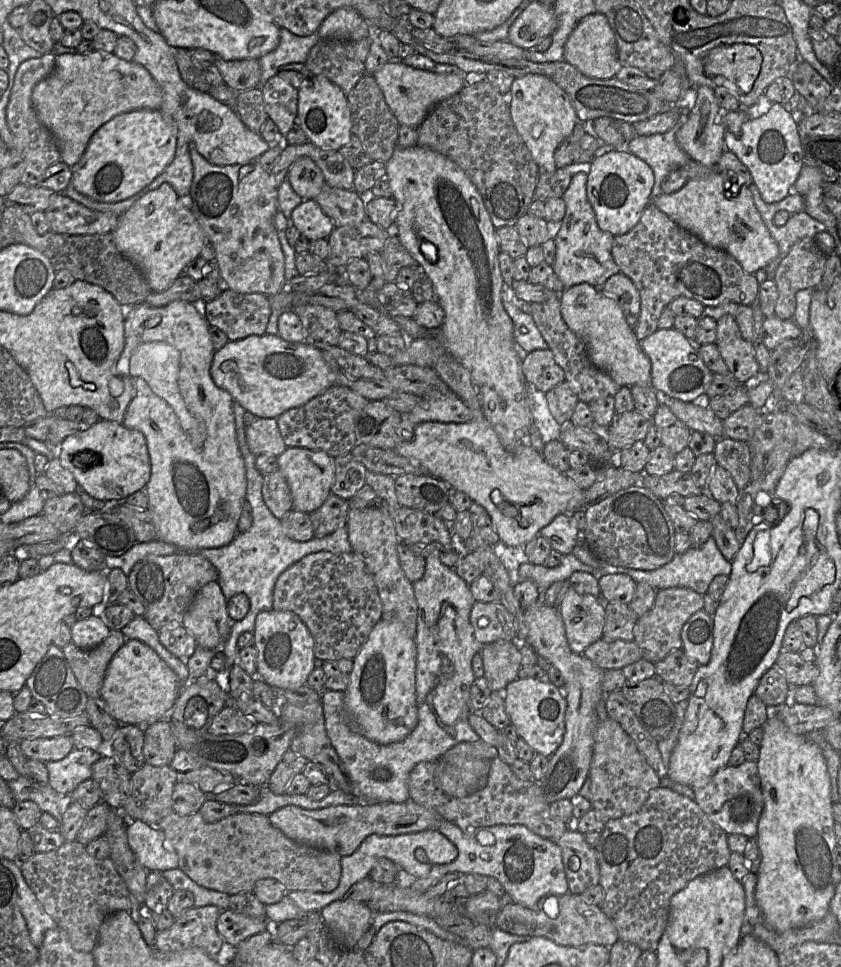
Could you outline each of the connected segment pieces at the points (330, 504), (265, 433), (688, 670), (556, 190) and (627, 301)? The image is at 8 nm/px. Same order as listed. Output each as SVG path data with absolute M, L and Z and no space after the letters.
M330 493L325 502L309 513L314 529L314 537L322 538L346 525L349 501Z
M256 418L245 430L249 450L255 455L281 455L287 446L281 436L277 418Z
M679 649L655 663L655 677L658 677L662 682L689 688L699 666L682 649Z
M575 162L568 167L557 168L554 173L540 173L534 194L535 199L546 202L550 198L562 198L573 175L580 171L580 165L582 164Z
M622 272L611 276L602 291L622 308L627 323L634 327L640 314L640 294L634 283Z

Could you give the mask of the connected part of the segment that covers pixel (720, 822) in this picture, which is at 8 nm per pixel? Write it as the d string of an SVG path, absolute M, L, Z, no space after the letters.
M746 760L736 767L726 765L718 769L705 786L692 789L697 805L727 835L741 834L755 839L758 821L764 808L757 761Z

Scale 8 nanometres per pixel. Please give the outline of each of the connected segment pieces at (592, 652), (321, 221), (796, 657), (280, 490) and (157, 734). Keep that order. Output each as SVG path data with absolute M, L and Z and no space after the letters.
M600 639L584 650L583 655L604 671L623 669L643 658L639 647L633 640L607 642Z
M304 200L292 212L292 225L310 241L328 239L335 225L315 200Z
M782 650L775 666L783 673L791 687L811 685L819 675L817 664L804 661L798 652Z
M279 470L263 476L262 497L268 509L279 520L292 510L290 488Z
M158 721L144 731L144 764L169 766L177 750L170 723Z

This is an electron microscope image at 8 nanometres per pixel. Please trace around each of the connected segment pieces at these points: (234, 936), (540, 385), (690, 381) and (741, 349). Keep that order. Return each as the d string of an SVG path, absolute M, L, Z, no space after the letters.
M228 908L221 912L216 927L222 939L235 947L247 938L271 928L271 925L267 919L251 918Z
M549 348L529 352L523 360L522 371L527 382L544 393L565 380L564 371Z
M674 328L657 329L639 342L651 362L651 387L655 391L684 402L698 403L704 398L712 381L713 372L708 369L700 356L698 351L700 345L694 344Z
M726 314L716 321L715 344L721 357L735 379L750 386L759 372L752 343L744 339L734 316Z

